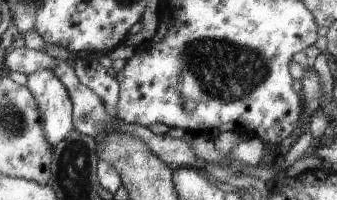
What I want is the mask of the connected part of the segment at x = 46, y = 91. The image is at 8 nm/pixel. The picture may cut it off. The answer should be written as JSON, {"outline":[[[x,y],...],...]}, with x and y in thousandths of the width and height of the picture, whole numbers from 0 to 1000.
{"outline":[[[119,340],[83,375],[77,435],[107,500],[131,680],[160,740],[220,645],[220,540],[208,470],[190,415],[172,400],[166,360],[148,340]]]}

